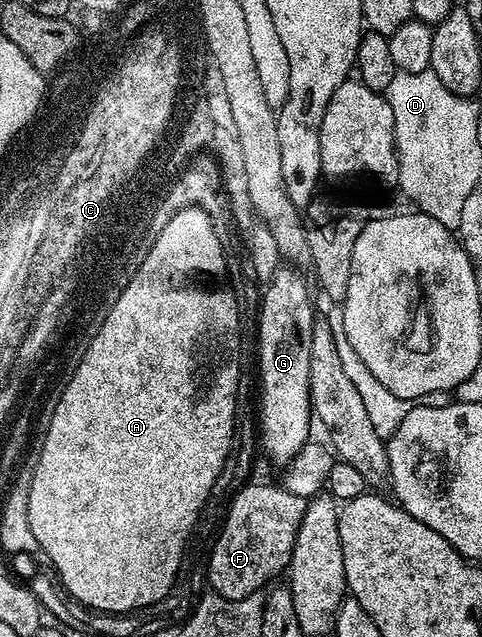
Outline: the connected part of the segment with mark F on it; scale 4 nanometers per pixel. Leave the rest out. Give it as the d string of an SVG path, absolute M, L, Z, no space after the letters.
M248 483L226 506L227 518L224 519L223 526L219 529L219 538L207 557L205 581L227 601L258 594L264 586L274 582L274 577L278 573L280 576L291 561L297 527L301 527L308 498L298 497L278 484L275 485Z

